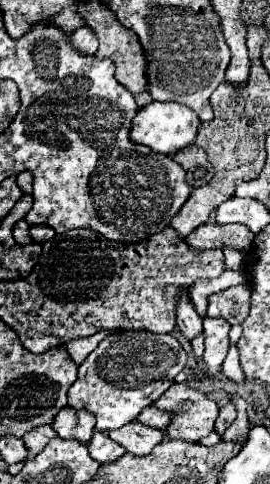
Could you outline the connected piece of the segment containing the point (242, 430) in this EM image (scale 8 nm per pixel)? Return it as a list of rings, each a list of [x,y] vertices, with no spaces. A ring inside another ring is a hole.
[[[231,395],[230,400],[236,405],[237,417],[232,425],[224,432],[222,440],[237,441],[243,444],[250,429],[247,415],[247,402],[236,395]]]

